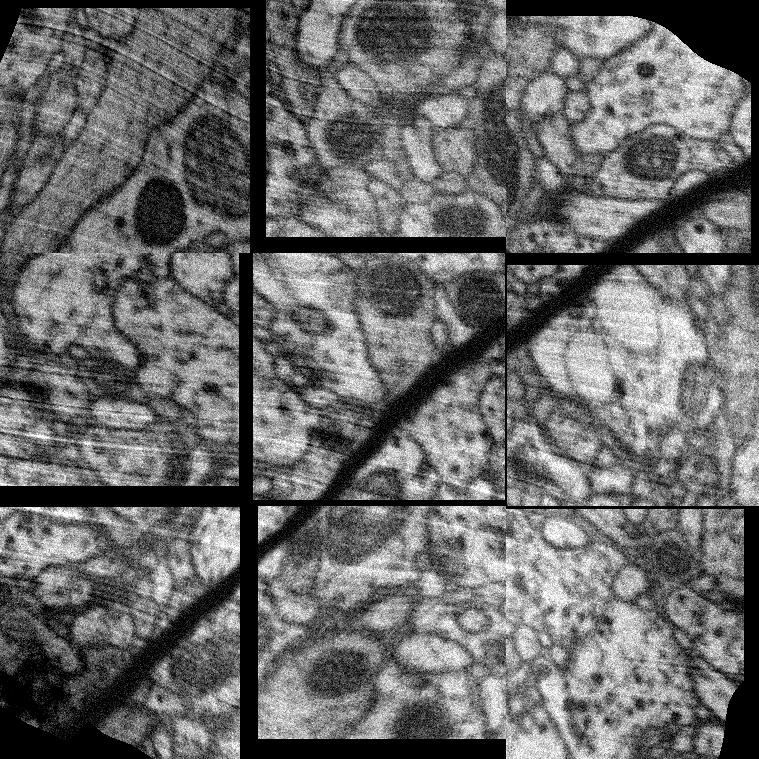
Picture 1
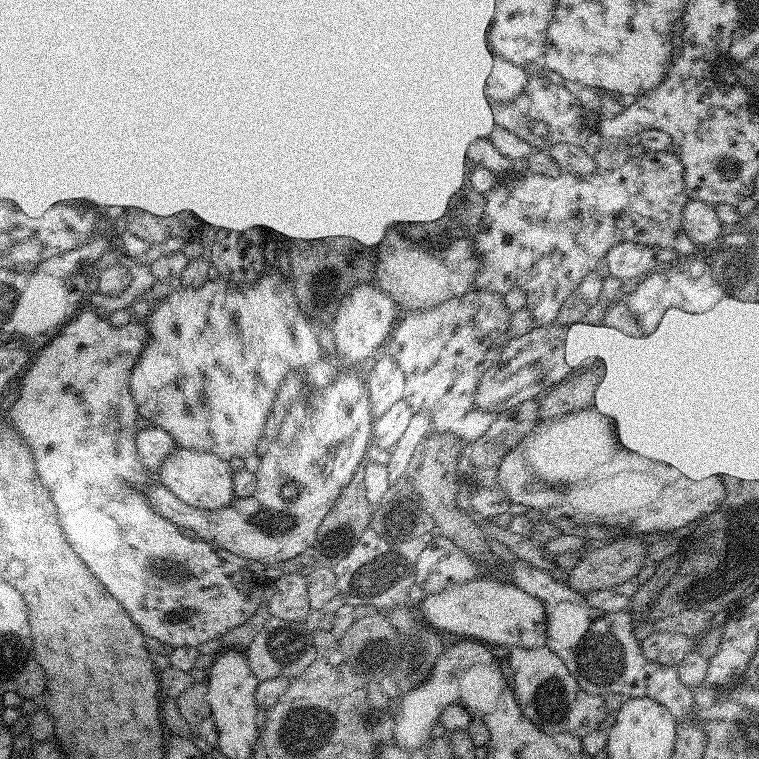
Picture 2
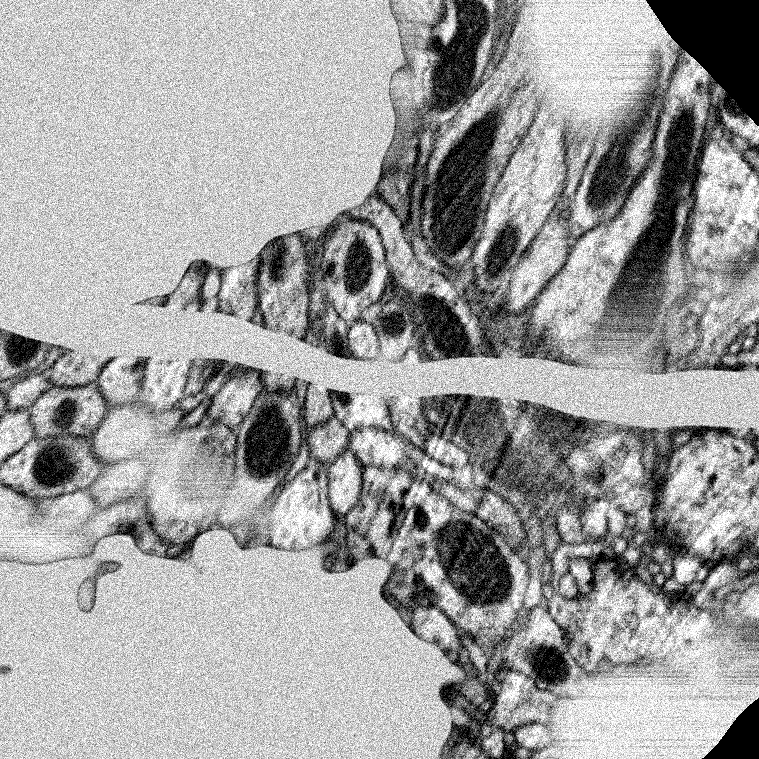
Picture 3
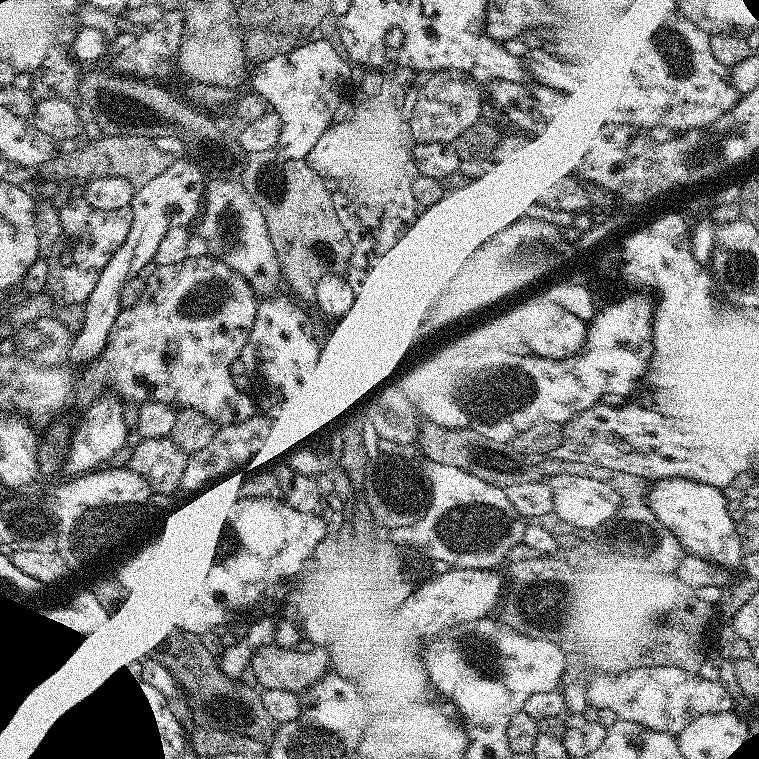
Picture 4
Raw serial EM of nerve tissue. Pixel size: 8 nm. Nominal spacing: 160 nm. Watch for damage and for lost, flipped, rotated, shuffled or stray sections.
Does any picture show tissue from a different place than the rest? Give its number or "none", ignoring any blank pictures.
3

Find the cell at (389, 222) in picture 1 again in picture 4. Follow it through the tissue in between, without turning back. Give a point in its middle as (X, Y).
(530, 498)

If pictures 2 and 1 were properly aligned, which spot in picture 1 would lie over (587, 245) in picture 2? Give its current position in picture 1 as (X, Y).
(513, 546)

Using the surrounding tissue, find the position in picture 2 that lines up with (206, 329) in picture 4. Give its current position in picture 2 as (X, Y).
(514, 259)

